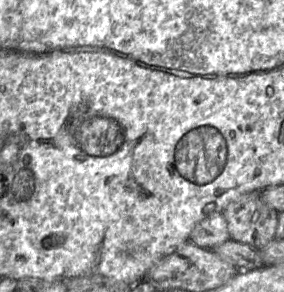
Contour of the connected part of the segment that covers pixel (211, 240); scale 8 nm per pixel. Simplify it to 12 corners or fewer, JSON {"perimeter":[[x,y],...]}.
{"perimeter":[[216,212],[195,224],[189,240],[214,249],[229,238]]}

